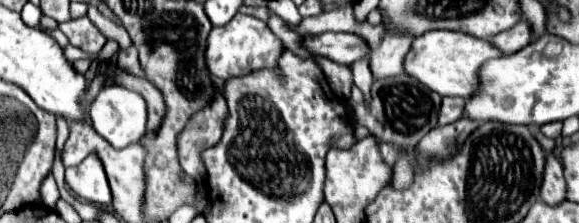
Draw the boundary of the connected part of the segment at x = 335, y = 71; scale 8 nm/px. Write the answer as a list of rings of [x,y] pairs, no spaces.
[[[317,57],[317,61],[319,61],[323,73],[327,75],[331,89],[333,89],[339,97],[349,99],[351,87],[353,87],[351,65],[337,65],[337,63],[333,63],[331,59],[321,59],[321,57]]]

